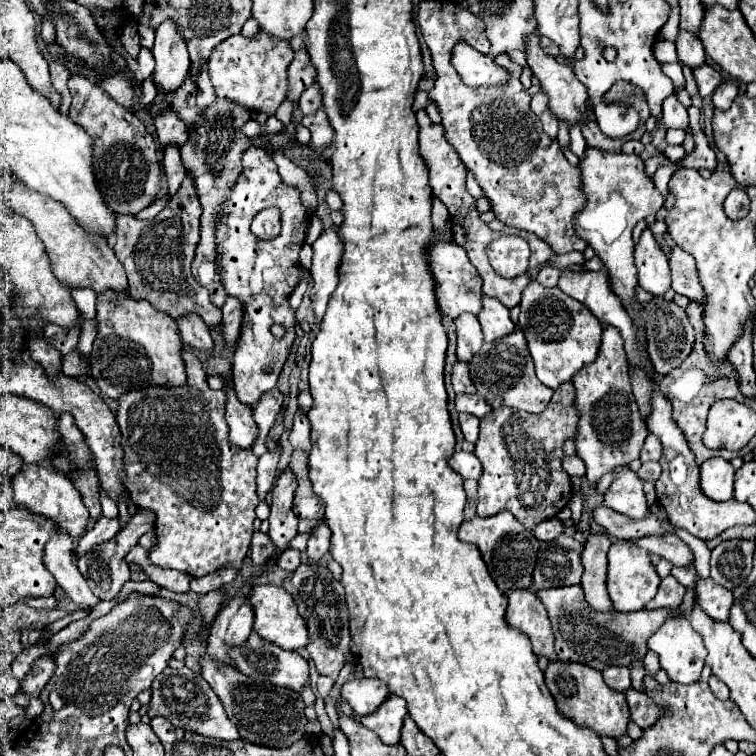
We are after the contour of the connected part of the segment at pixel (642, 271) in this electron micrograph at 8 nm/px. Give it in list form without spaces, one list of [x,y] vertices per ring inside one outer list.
[[[643,229],[641,239],[635,247],[635,265],[639,269],[639,285],[651,295],[663,295],[671,287],[667,255],[657,245],[649,229]]]

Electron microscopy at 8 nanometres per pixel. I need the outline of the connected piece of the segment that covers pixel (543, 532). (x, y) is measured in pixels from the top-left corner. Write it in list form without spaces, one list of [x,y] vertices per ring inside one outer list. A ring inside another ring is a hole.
[[[551,517],[547,521],[541,521],[539,525],[535,525],[533,529],[533,535],[539,539],[539,541],[553,541],[557,535],[563,533],[563,523],[557,519],[557,517]]]

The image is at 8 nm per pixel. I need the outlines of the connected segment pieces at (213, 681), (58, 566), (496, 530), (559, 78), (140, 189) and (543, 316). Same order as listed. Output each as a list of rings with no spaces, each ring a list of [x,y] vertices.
[[[205,655],[199,657],[201,675],[211,685],[211,689],[219,695],[227,717],[237,725],[241,739],[267,745],[267,747],[289,747],[305,735],[307,717],[303,713],[303,699],[299,693],[287,687],[275,687],[267,681],[255,681],[243,675],[233,665],[223,665],[221,661],[213,661]]]
[[[57,527],[57,531],[49,537],[47,547],[43,549],[45,557],[43,563],[47,571],[55,577],[57,585],[79,605],[79,607],[89,607],[93,609],[99,599],[91,593],[87,587],[87,581],[77,569],[75,553],[73,553],[73,541],[71,537]]]
[[[501,511],[485,519],[475,515],[473,519],[463,521],[459,527],[459,539],[475,543],[479,547],[489,573],[493,575],[497,587],[503,593],[509,589],[529,589],[531,587],[531,573],[533,573],[537,551],[539,551],[539,541],[531,535],[529,529],[523,529],[523,525],[519,525],[519,521],[511,513]]]
[[[531,33],[527,35],[525,41],[525,53],[527,53],[527,65],[531,67],[533,75],[541,81],[541,89],[549,95],[549,109],[553,111],[555,117],[565,119],[567,127],[573,125],[581,125],[585,121],[585,113],[587,113],[587,89],[581,85],[581,81],[571,73],[569,65],[561,65],[555,61],[555,57],[547,55],[539,43],[539,35]]]
[[[71,73],[69,91],[73,93],[69,117],[73,119],[73,123],[81,125],[95,141],[95,177],[99,181],[99,191],[103,193],[103,201],[107,201],[107,207],[117,215],[135,215],[141,209],[149,207],[159,193],[159,163],[153,137],[147,133],[133,111],[113,101],[109,93],[105,93],[87,77]]]
[[[531,281],[523,291],[519,307],[519,325],[525,333],[537,377],[543,385],[557,389],[561,383],[571,381],[581,367],[595,361],[601,345],[601,323],[583,303],[565,295],[557,287],[543,287],[537,281]]]

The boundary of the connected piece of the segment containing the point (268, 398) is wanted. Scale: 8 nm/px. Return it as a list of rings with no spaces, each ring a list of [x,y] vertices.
[[[277,389],[267,391],[259,399],[259,405],[253,405],[253,417],[255,417],[255,423],[259,425],[259,435],[252,447],[252,451],[258,458],[267,452],[265,447],[267,433],[271,431],[271,427],[275,423],[275,417],[281,411],[281,405],[283,405],[283,395]]]

